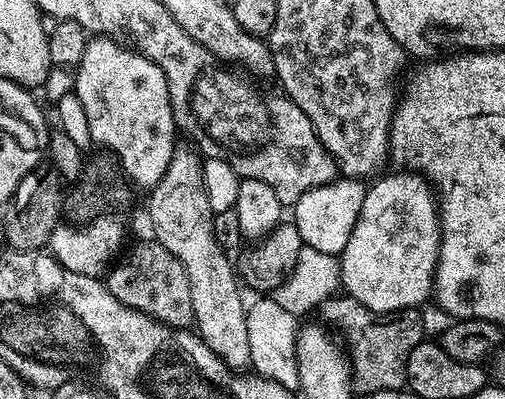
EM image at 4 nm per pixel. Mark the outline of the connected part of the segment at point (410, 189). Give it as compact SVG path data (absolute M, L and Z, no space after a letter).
M418 172L402 173L384 173L375 180L380 182L370 183L352 235L349 236L349 242L345 244L339 258L343 277L342 289L365 308L380 312L398 312L422 307L422 302L432 297L435 289L435 267L439 264L439 207L433 187L426 177Z

